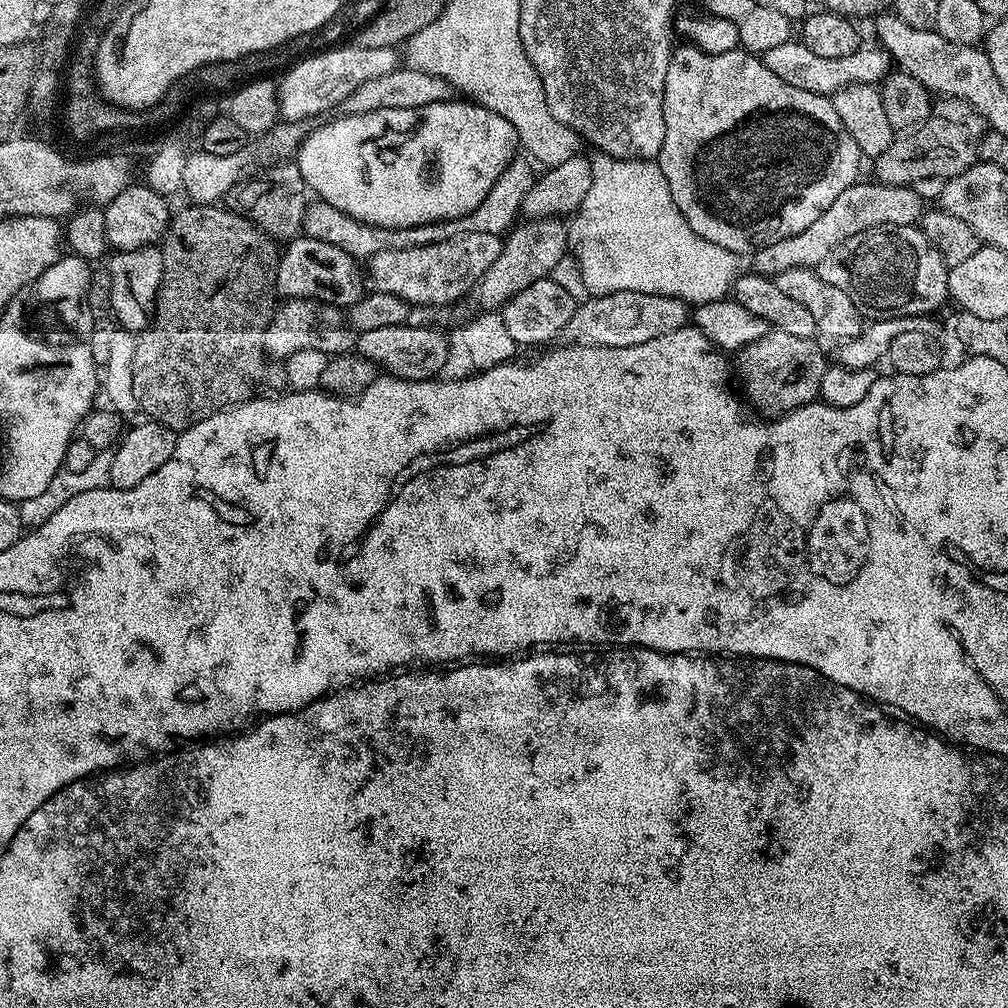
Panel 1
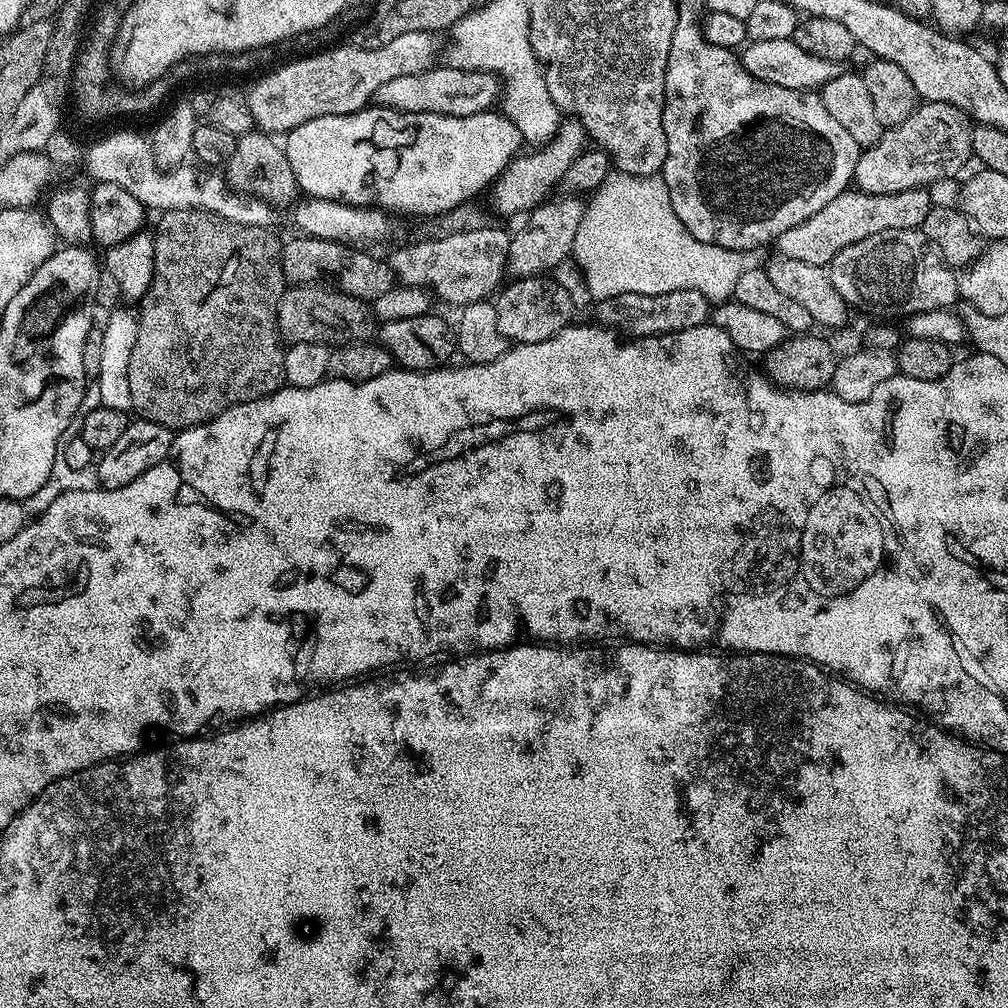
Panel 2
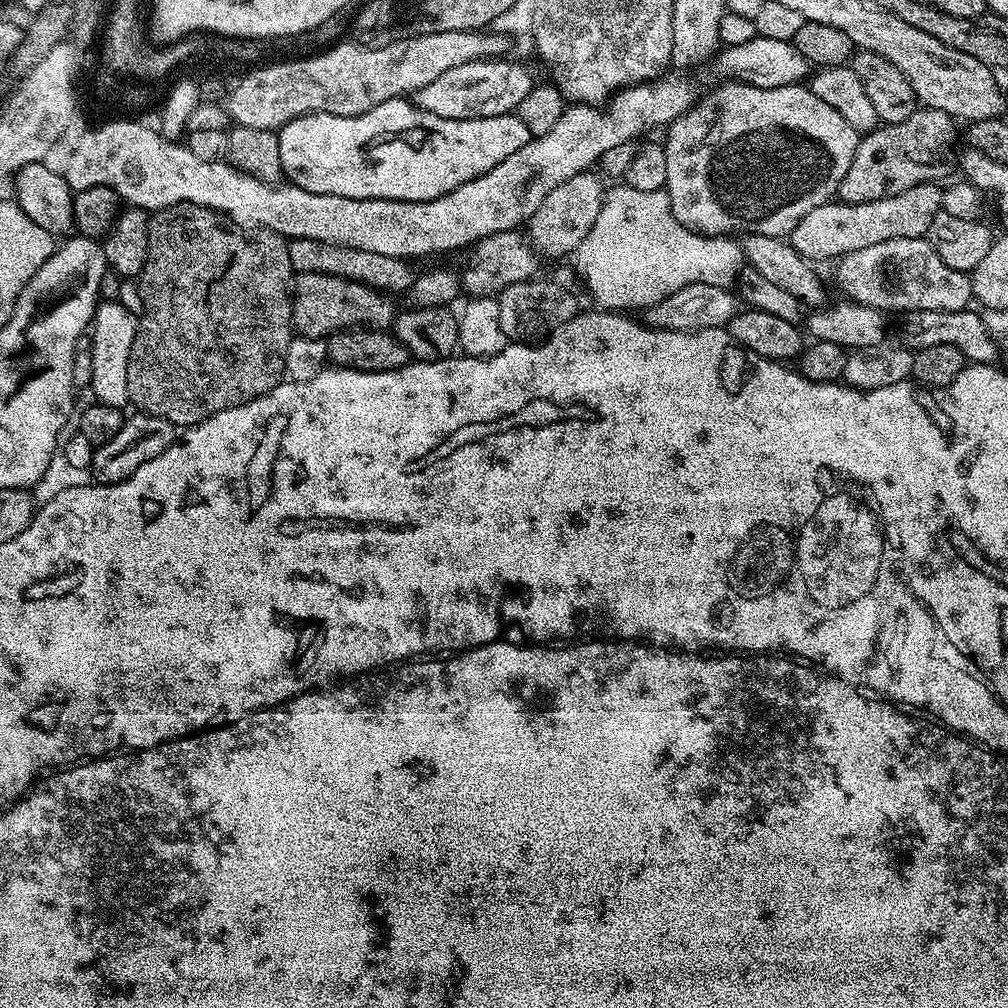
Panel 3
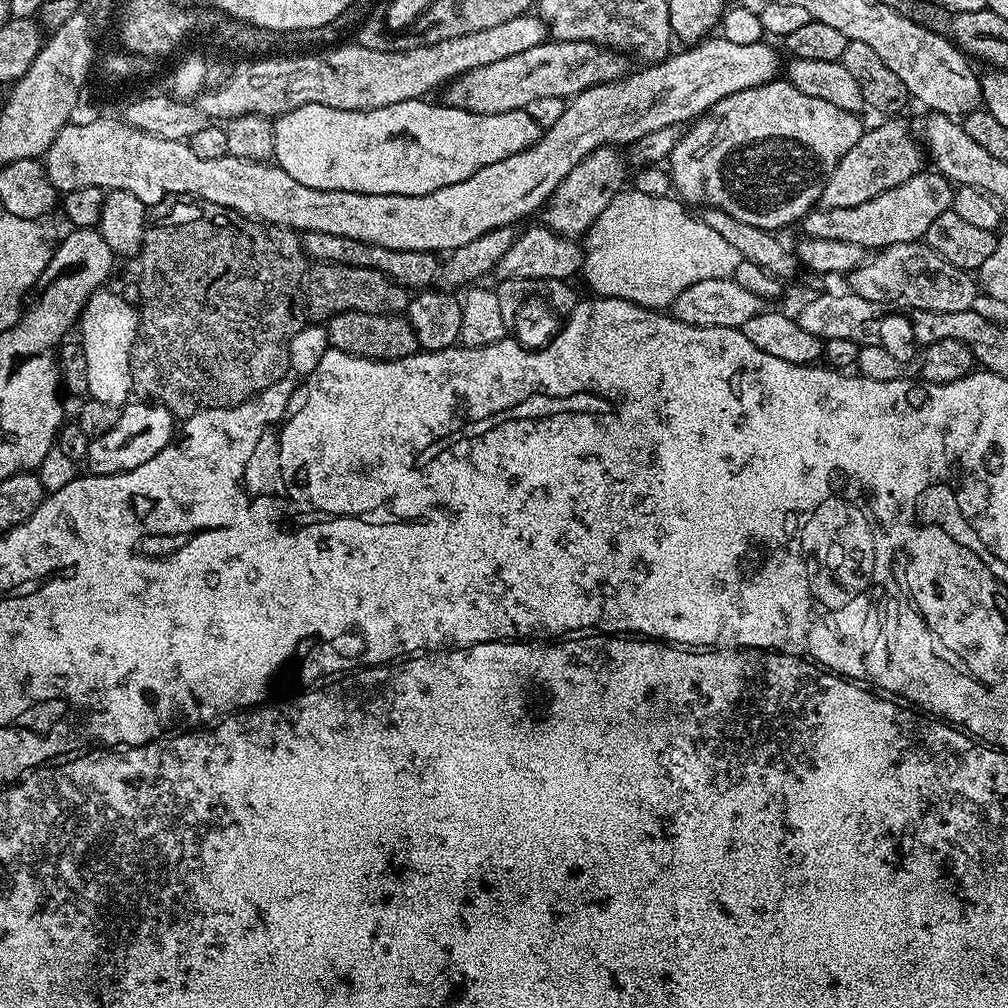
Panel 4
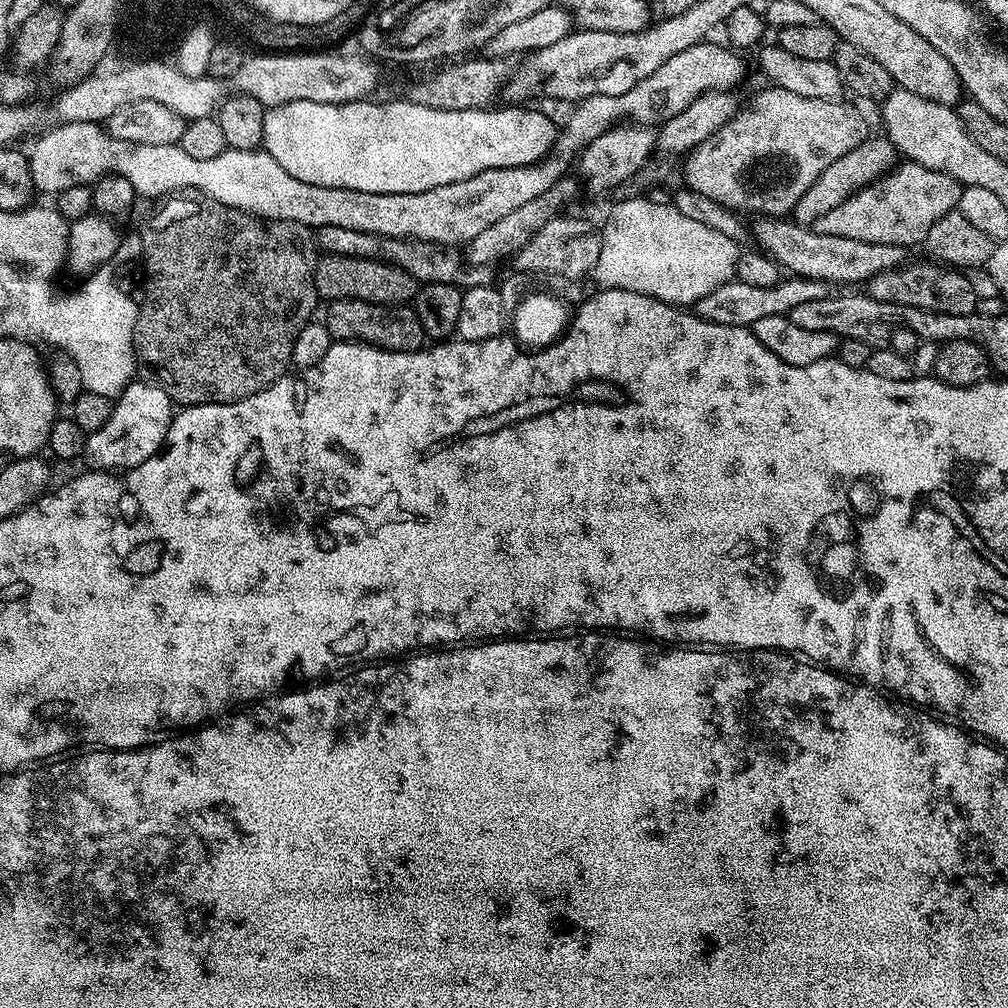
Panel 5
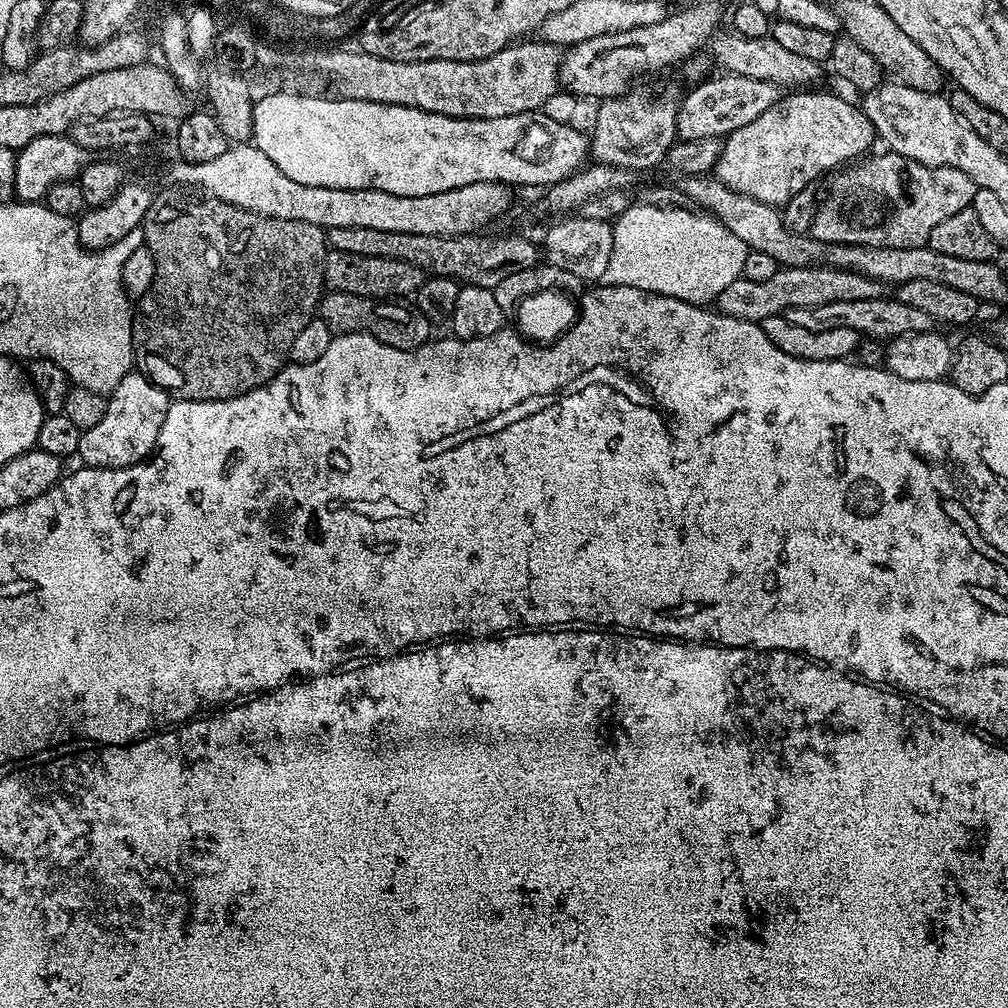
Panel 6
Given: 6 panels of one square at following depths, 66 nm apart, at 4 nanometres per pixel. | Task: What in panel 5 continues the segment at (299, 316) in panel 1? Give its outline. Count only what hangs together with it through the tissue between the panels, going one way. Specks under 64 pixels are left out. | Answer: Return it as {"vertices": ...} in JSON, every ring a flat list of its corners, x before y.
{"vertices":[[321,255,314,270,314,286,325,301,361,300,375,304,404,306,418,296,418,282,406,270,381,260,370,258,346,258,345,256]]}

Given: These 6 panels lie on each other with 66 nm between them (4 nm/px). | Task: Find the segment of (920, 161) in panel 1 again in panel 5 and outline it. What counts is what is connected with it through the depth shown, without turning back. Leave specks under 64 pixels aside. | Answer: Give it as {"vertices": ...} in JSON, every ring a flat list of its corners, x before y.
{"vertices":[[869,136,863,140,849,154,844,154,838,158,837,162,832,162,823,171,823,174,811,184,809,190,798,200,792,211,792,218,796,223,805,226,815,225,816,220,828,214,841,202,848,200,849,197,868,187,873,181,885,176,896,166,898,153,896,147,885,136]]}

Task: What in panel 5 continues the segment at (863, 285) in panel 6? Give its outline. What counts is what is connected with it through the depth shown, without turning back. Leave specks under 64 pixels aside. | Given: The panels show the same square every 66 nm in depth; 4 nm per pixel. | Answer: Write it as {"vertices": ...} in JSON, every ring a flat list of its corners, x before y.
{"vertices":[[802,276,782,278,774,286,746,286,746,282,733,278,696,301,694,311,703,320,746,328,758,322,758,318,787,316,794,306,802,306,802,302,818,302,818,298,826,298,829,294,829,285,821,280,806,280]]}

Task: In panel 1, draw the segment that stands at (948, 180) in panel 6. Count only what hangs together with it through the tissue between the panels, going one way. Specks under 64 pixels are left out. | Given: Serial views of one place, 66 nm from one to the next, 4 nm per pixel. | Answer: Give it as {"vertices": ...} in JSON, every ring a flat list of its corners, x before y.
{"vertices":[[879,182,851,184,826,210,822,210,818,222,806,226,802,234,794,234,790,238,782,238,778,242,770,242,770,246,756,249,751,257,751,267,761,276,775,277,782,270,791,268,815,269,816,265,833,252,846,238,854,238,854,234,862,234,866,230,890,226,910,226,916,224,926,211,926,202,916,193,915,187,904,185,888,185]]}

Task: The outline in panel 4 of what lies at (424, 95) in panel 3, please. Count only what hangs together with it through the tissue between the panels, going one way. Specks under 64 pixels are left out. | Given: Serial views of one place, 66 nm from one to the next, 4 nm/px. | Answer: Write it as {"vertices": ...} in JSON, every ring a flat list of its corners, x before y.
{"vertices":[[549,39,543,44,533,46,531,50,522,50,522,54,502,58,502,62,490,62,490,66,478,66,474,70,455,76,443,89,445,92,442,100,450,108,461,108,478,114,502,114,519,108,527,110,530,102,535,100,558,98,567,101,582,90,592,88,596,84,619,80,629,71,628,60,629,57,625,53,617,52,614,48,606,48,603,44]]}

